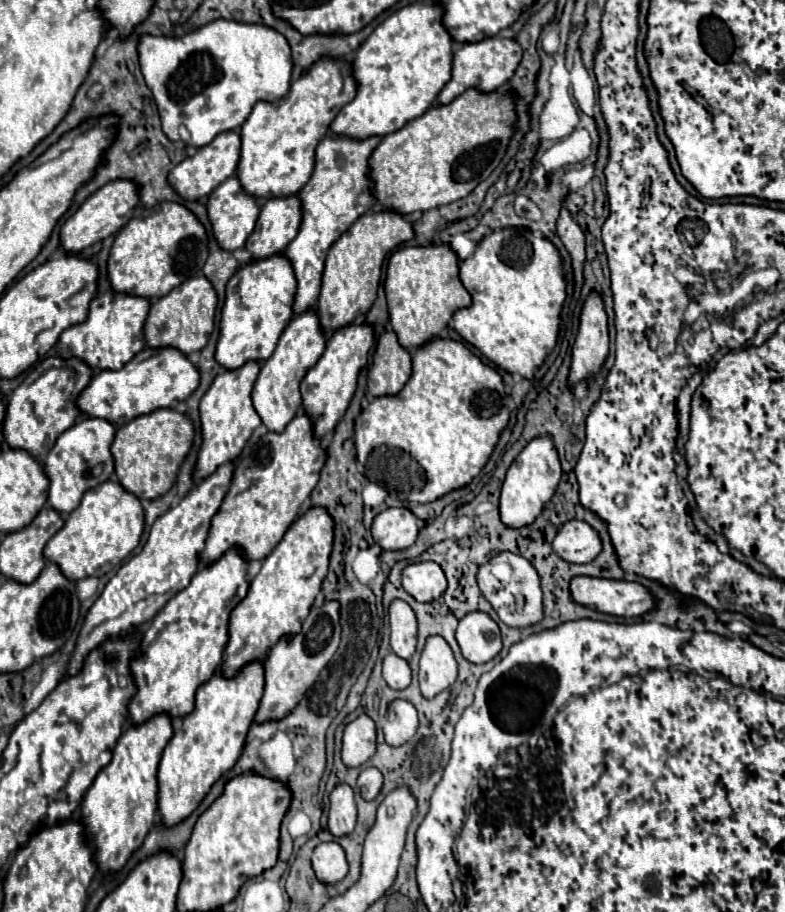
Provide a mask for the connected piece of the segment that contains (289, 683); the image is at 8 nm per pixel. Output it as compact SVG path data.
M318 598L310 608L308 618L302 622L302 632L296 636L282 636L272 648L264 662L266 688L256 712L256 722L280 720L286 716L304 696L304 692L316 682L320 670L330 662L340 644L340 604L336 600Z

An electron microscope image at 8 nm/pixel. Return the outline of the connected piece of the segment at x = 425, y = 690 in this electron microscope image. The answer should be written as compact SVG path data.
M430 636L420 656L420 690L424 698L434 698L456 680L458 666L442 636Z

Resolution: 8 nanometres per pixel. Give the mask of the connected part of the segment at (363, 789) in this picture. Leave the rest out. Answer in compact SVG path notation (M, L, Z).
M366 768L358 776L358 788L364 800L374 800L382 790L382 772L378 768Z

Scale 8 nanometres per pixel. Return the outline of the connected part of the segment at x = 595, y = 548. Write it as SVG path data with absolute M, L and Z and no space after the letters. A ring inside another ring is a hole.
M570 520L558 530L552 542L552 548L566 562L586 564L586 562L592 562L600 554L602 542L596 530L592 530L586 522Z

